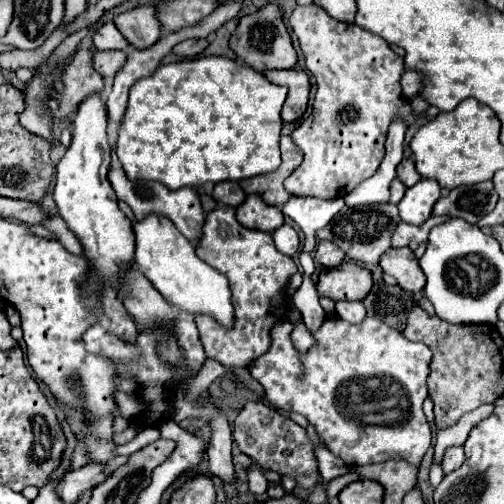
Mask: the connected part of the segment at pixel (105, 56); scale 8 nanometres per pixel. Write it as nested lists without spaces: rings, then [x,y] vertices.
[[[94,51],[94,69],[104,77],[104,79],[112,79],[118,69],[124,65],[126,61],[126,53],[124,51]]]

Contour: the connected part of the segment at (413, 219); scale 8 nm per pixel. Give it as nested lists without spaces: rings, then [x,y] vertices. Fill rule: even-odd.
[[[420,179],[420,183],[410,187],[398,203],[402,221],[412,225],[424,223],[432,215],[432,207],[438,201],[440,191],[442,189],[438,189],[438,183],[434,179]]]

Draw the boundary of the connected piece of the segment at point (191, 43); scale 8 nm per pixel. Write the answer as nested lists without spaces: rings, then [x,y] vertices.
[[[188,39],[188,41],[178,43],[172,51],[180,57],[196,57],[206,49],[206,45],[208,45],[206,39]]]

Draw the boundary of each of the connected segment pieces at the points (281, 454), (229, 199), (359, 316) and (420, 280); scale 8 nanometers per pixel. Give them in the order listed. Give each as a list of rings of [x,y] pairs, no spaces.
[[[246,403],[240,415],[234,421],[232,437],[242,453],[254,459],[262,469],[278,471],[280,475],[294,475],[296,485],[310,489],[316,483],[318,461],[314,457],[314,447],[306,435],[306,431],[294,423],[292,419],[272,411],[272,407],[264,403]]]
[[[224,181],[224,183],[218,183],[214,187],[212,199],[216,203],[224,203],[224,205],[230,205],[230,207],[238,207],[246,199],[246,193],[240,189],[240,185],[236,181]]]
[[[338,301],[336,313],[340,319],[344,319],[348,323],[362,323],[366,317],[366,309],[364,309],[362,301]]]
[[[390,247],[380,259],[380,267],[384,269],[384,273],[392,275],[404,291],[418,293],[418,291],[424,289],[426,277],[422,273],[422,269],[418,265],[418,259],[412,253],[412,249],[408,249],[408,247],[402,247],[402,249]]]

